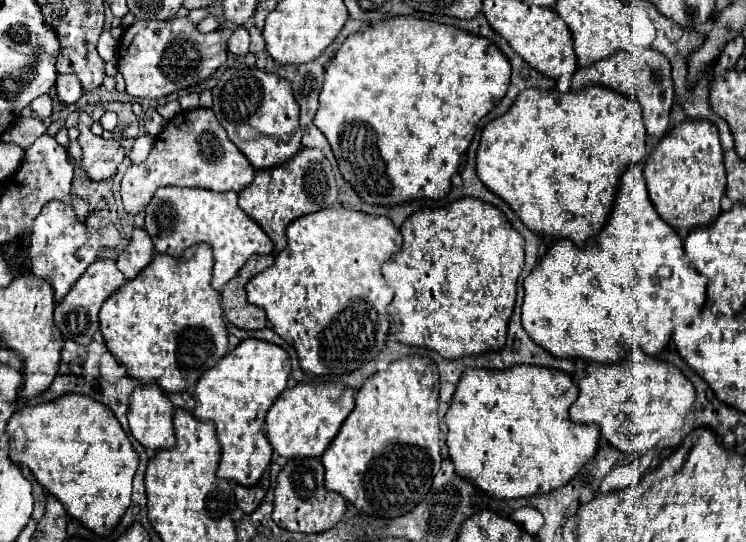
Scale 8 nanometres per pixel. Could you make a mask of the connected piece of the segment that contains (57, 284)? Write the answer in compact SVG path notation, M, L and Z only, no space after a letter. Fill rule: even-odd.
M52 200L48 202L42 212L36 216L32 226L32 240L30 240L30 260L32 260L32 274L44 278L54 288L54 298L60 302L72 288L72 284L84 274L84 270L98 258L100 250L116 248L120 244L120 232L114 224L90 232L90 228L78 222L74 208L70 204Z

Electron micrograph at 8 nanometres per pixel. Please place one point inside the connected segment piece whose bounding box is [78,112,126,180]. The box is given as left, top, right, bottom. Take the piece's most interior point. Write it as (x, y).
(101, 159)

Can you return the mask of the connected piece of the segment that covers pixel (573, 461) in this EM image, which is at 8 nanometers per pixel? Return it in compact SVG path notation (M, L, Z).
M518 366L502 372L468 368L462 374L452 396L452 404L444 416L448 428L446 446L454 464L454 472L494 498L550 494L566 486L582 466L592 462L600 438L596 424L574 424L568 420L568 408L576 398L578 386L572 382L572 378L550 368Z

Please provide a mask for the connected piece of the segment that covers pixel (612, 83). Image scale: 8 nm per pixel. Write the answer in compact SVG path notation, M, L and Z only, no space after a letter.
M652 48L636 50L636 52L618 50L614 56L610 56L606 60L600 60L588 68L576 70L572 84L570 84L570 90L580 90L580 88L586 88L590 84L610 88L622 96L636 100L636 104L642 108L644 128L646 128L648 136L662 138L668 132L670 110L674 106L676 94L674 94L674 84L672 84L672 76L670 76L670 62L664 54L660 54Z

